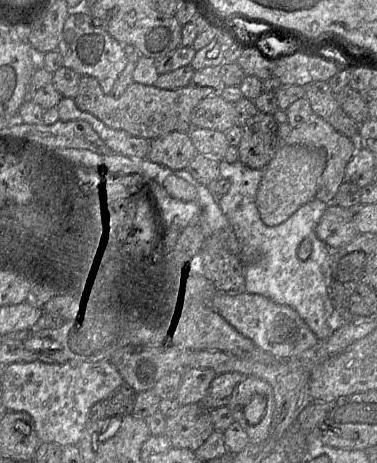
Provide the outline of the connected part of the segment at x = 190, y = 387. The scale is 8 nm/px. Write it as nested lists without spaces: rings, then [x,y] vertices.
[[[187,368],[175,399],[180,405],[201,403],[217,373],[210,368]]]

